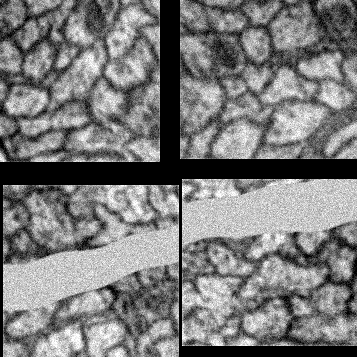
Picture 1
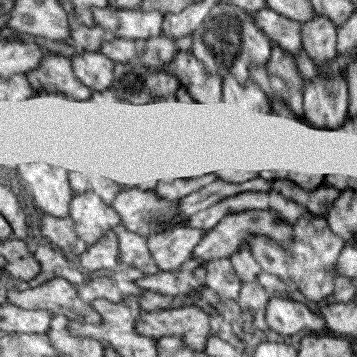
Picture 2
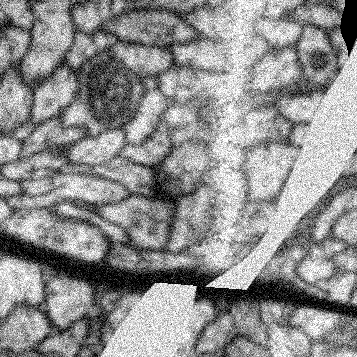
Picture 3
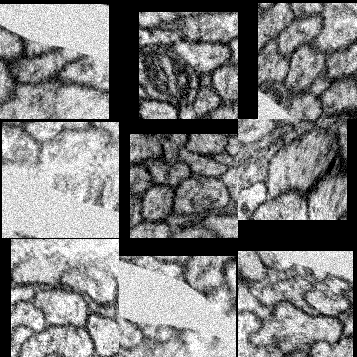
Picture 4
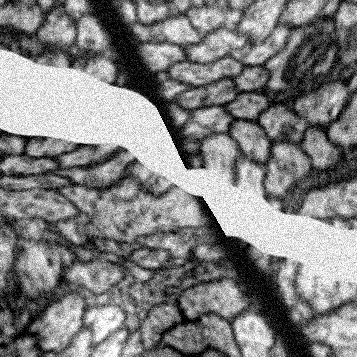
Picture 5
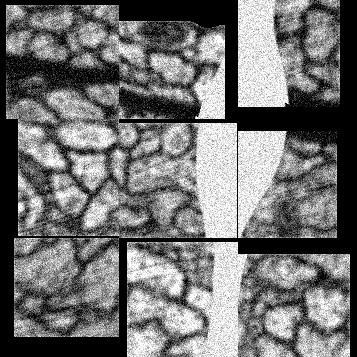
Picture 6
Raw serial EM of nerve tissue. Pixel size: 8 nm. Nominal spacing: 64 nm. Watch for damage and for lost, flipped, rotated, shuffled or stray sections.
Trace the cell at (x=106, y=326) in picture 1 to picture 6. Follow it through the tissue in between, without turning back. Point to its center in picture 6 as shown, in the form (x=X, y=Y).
(x=280, y=322)

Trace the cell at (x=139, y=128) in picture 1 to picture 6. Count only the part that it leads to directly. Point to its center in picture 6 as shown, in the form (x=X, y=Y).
(x=119, y=131)

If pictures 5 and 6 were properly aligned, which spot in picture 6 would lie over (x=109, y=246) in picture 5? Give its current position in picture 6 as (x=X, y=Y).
(x=263, y=233)

